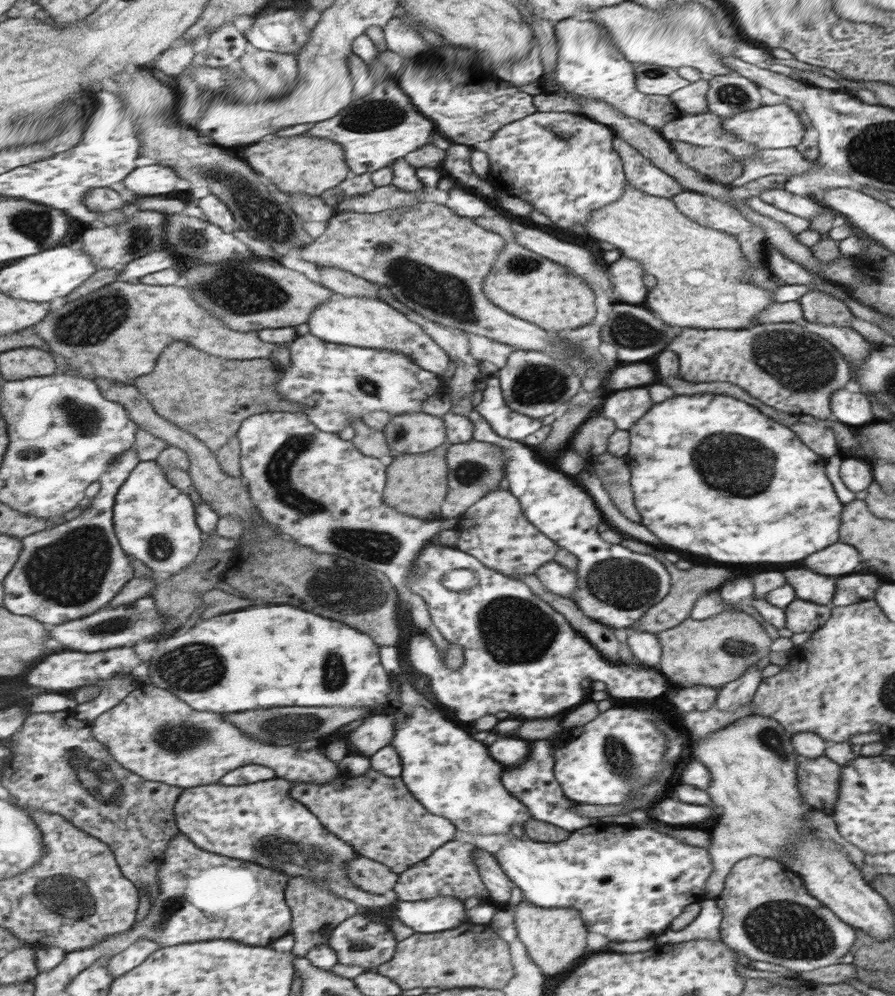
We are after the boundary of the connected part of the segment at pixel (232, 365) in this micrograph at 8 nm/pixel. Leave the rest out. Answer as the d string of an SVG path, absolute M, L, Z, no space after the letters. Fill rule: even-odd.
M175 342L175 346L169 346L159 360L159 366L153 374L135 379L135 386L150 401L154 409L166 419L178 424L183 430L193 433L200 441L213 451L217 452L229 437L237 434L242 422L250 416L267 412L291 412L295 406L284 400L281 396L270 397L268 393L276 390L275 383L281 379L283 369L275 365L273 358L256 358L250 361L229 360L213 356L199 348L195 348L189 342Z

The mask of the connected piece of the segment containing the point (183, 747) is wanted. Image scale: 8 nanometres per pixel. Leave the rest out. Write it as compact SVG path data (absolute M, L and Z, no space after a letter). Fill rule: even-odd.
M148 682L91 725L95 738L124 768L144 780L185 789L219 782L227 772L255 762L279 770L279 778L311 785L329 785L340 776L341 769L326 756L326 750L301 752L297 746L263 744L253 736L247 738L237 726L225 724L221 714L195 710L169 690Z

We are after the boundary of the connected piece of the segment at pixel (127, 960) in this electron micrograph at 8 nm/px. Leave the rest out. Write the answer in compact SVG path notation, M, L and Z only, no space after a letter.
M139 939L134 945L109 960L109 971L117 979L143 964L153 952L157 952L160 948L161 943L153 939Z

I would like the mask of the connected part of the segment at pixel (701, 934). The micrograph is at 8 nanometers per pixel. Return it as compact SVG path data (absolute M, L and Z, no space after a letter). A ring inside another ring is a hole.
M707 899L700 903L700 910L695 918L683 929L673 931L665 930L659 937L653 939L657 944L667 943L672 945L695 939L719 939L719 923L721 910L717 908L715 899Z

